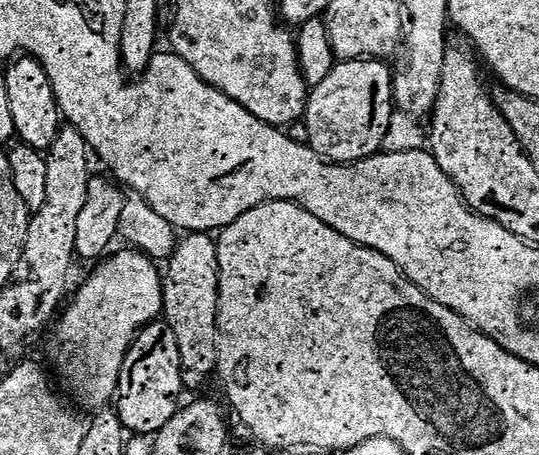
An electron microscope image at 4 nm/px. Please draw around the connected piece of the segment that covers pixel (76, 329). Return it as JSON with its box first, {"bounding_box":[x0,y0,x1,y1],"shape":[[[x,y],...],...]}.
{"bounding_box":[57,248,165,411],"shape":[[[121,248],[125,249],[119,250],[117,254],[114,252],[106,256],[96,266],[98,269],[82,283],[81,290],[74,295],[69,310],[65,314],[64,312],[60,314],[61,322],[57,325],[57,373],[61,376],[66,391],[83,408],[91,409],[90,411],[102,410],[116,398],[123,359],[131,343],[137,338],[138,331],[162,316],[165,308],[163,277],[158,266],[139,249]]]}

